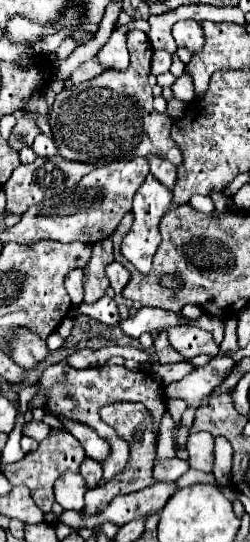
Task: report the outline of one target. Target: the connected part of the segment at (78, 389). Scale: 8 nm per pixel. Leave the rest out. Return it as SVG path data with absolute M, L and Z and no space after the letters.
M58 363L52 365L44 371L42 379L40 379L40 389L48 391L48 411L50 413L60 413L72 421L80 421L88 427L92 427L104 441L108 441L110 445L110 457L102 463L104 467L104 479L112 479L116 473L120 473L124 469L124 465L128 463L128 443L122 441L116 431L112 427L108 427L98 411L100 407L104 407L104 403L110 401L140 401L148 407L148 411L154 415L156 419L156 429L160 425L160 417L166 411L164 401L162 401L162 387L144 371L128 371L122 365L104 365L104 367L90 367L90 369L74 369L66 363Z

